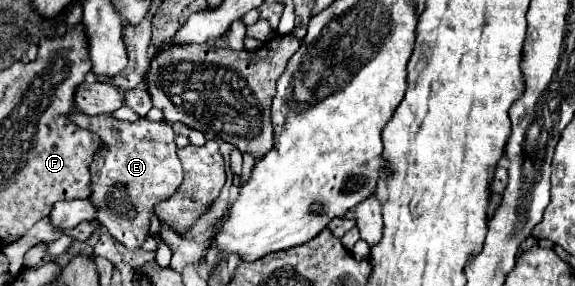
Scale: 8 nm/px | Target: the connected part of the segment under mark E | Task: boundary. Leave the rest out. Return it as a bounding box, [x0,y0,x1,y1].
[68,112,182,248]

